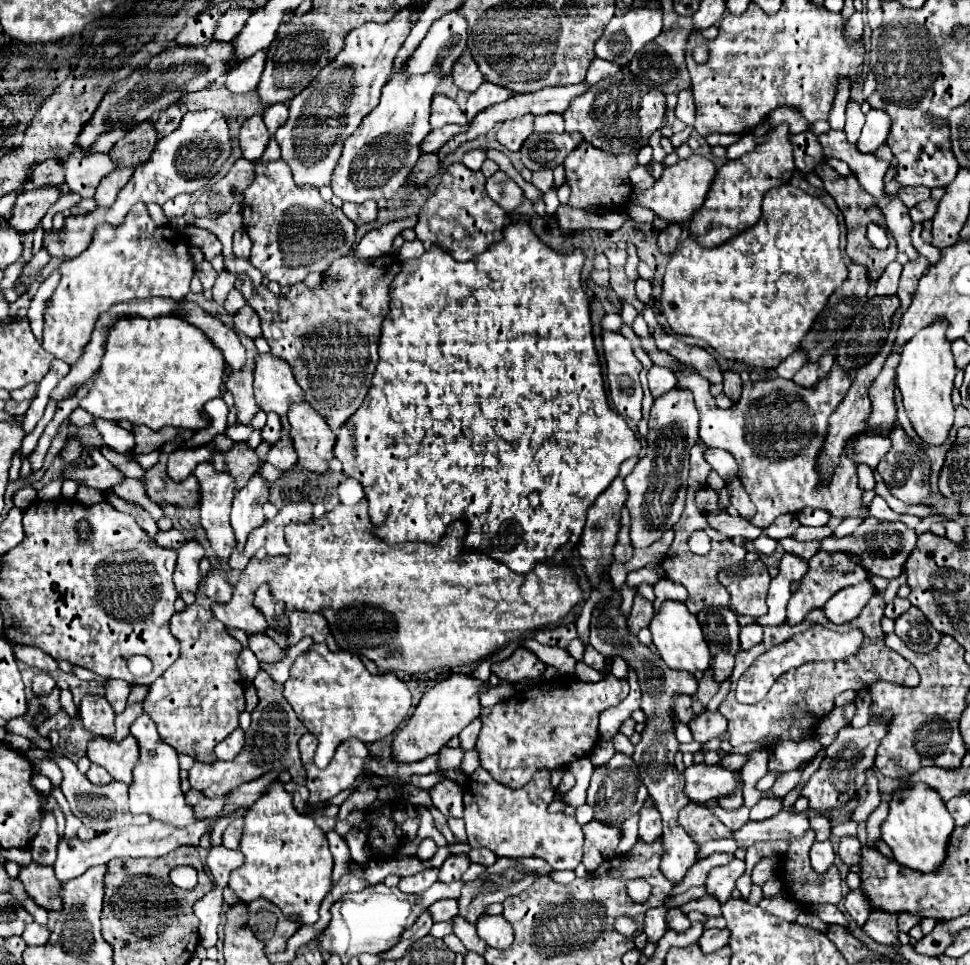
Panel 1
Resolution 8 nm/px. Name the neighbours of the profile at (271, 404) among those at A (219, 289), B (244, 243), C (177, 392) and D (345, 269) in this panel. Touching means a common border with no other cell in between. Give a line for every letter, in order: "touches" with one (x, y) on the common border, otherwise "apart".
A: apart
B: apart
C: apart
D: touches (291, 371)

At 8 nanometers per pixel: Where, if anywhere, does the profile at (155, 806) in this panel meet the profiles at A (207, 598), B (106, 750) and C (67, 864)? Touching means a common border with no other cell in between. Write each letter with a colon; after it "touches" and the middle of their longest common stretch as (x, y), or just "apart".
A: touches (159, 733)
B: touches (132, 774)
C: touches (172, 824)

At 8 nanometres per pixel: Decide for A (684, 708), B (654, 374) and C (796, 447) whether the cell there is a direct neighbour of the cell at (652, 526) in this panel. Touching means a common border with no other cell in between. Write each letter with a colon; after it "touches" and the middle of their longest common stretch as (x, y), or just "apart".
A: apart
B: touches (666, 391)
C: touches (695, 407)

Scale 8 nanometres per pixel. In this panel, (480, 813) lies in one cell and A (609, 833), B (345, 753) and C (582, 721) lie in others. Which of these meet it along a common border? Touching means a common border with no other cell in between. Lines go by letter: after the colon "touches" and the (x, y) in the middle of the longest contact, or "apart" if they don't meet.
A: touches (583, 844)
B: apart
C: touches (505, 784)

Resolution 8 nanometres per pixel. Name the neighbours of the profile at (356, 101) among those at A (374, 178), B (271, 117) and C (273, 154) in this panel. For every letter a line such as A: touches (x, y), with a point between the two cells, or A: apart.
A: touches (358, 125)
B: touches (286, 121)
C: touches (278, 145)

